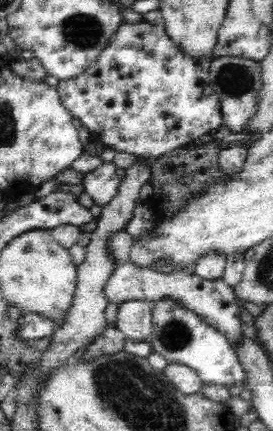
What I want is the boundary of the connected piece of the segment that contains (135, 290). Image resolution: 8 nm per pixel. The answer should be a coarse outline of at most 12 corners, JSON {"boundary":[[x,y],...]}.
{"boundary":[[127,261],[103,288],[109,303],[179,302],[241,340],[241,306],[222,278],[161,274]]}

